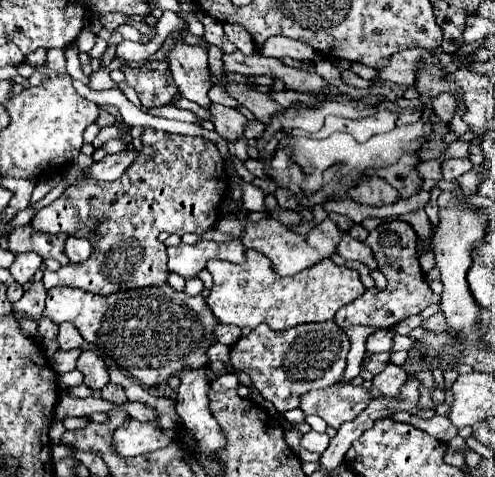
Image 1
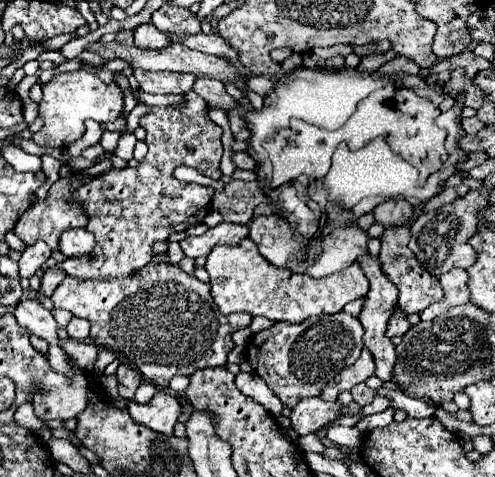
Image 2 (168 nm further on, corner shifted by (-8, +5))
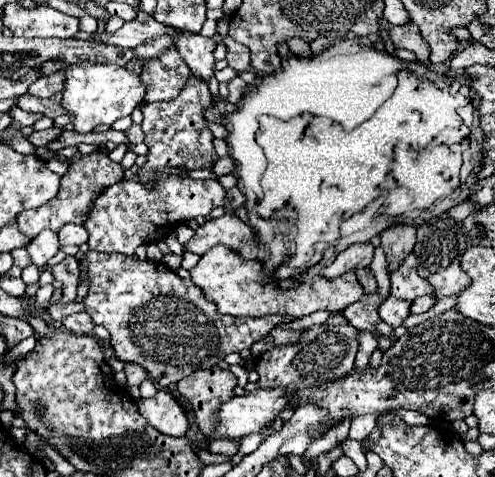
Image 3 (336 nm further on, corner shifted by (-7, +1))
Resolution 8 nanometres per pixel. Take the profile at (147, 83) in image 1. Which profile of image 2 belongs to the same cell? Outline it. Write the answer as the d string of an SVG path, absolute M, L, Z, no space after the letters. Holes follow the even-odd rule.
M142 68L134 70L134 78L140 88L150 94L186 94L192 90L196 78L192 74L178 72L148 72Z

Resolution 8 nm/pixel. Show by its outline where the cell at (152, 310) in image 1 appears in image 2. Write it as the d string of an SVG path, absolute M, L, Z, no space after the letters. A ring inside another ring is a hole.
M148 264L140 274L130 278L82 282L66 276L62 284L58 284L50 300L54 302L54 308L62 308L72 312L74 316L88 318L92 324L90 338L96 342L96 346L108 348L114 354L126 358L132 366L138 366L144 380L154 382L156 386L162 386L162 388L166 388L176 374L190 376L192 372L202 368L224 366L226 354L234 346L232 332L252 322L252 316L244 312L222 316L210 296L210 286L172 264Z

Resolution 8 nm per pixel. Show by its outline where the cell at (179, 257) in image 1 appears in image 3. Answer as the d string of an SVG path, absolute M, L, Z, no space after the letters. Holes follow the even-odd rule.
M223 214L199 226L193 238L189 240L187 250L197 256L203 256L209 248L217 244L223 244L233 252L239 252L239 256L243 258L257 258L259 250L259 246L253 240L251 228L235 214Z

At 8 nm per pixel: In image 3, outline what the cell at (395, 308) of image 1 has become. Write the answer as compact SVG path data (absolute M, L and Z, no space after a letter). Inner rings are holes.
M415 254L407 256L405 262L389 274L391 276L391 296L401 300L415 300L425 294L433 294L433 288L427 280L419 278L417 274L417 260Z

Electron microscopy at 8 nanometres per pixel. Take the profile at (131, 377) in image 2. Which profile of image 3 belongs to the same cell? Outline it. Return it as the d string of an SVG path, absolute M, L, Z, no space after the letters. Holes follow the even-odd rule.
M137 362L125 364L125 374L127 374L127 388L139 386L147 378L147 370L141 364L137 364Z

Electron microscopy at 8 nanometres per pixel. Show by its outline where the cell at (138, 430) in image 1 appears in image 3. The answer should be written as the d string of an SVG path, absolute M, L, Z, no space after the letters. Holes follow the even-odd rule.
M159 390L153 398L137 400L137 404L139 404L139 412L161 434L185 436L189 422L185 418L183 408L179 406L179 402L175 400L175 396L171 392Z

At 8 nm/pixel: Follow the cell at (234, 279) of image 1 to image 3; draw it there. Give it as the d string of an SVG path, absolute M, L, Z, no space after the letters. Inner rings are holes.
M215 246L207 254L203 254L197 266L191 270L191 280L197 284L209 302L215 302L221 314L231 316L265 316L265 314L283 314L301 318L317 310L339 312L349 304L363 298L363 286L359 284L355 272L347 272L335 280L325 280L323 276L313 282L299 284L293 290L281 290L267 282L263 276L263 266L257 260L243 260L239 254L231 252L227 246Z

